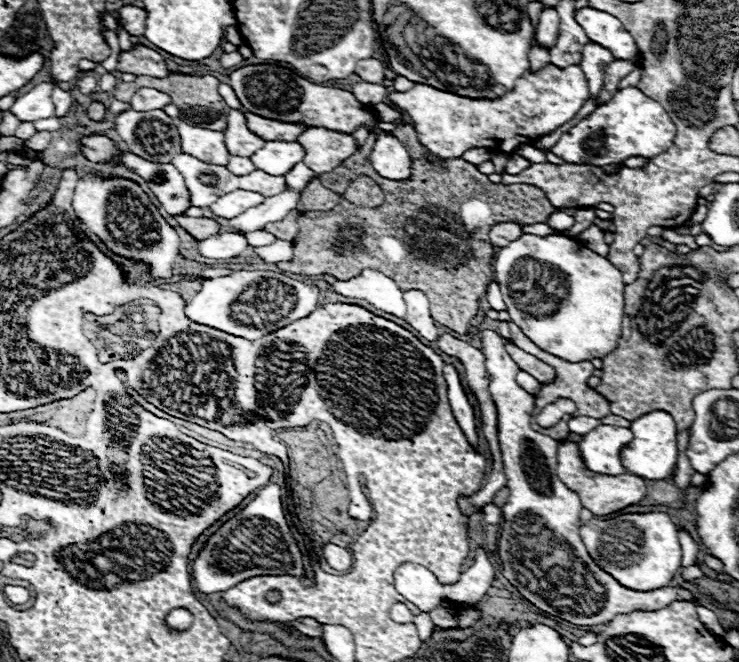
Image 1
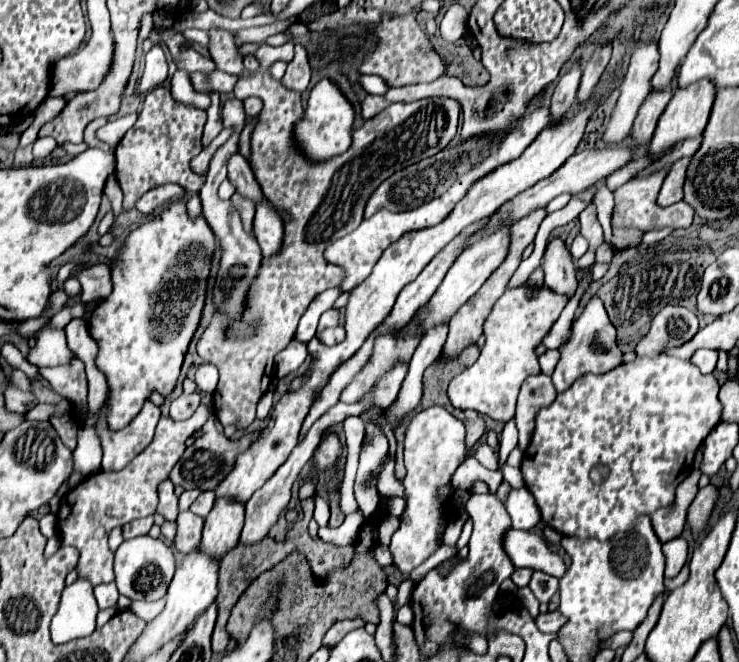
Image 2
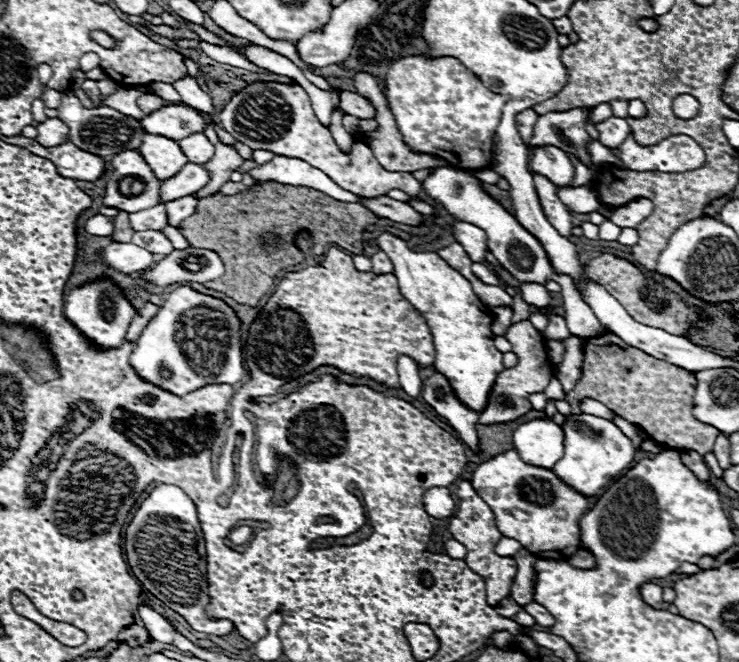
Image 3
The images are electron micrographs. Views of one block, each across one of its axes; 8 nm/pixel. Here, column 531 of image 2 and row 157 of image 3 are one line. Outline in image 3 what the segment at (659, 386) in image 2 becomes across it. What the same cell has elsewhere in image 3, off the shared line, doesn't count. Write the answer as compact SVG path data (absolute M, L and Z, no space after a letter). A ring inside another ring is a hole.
M410 56L394 62L386 74L386 98L390 104L390 112L394 114L398 128L404 134L404 142L412 146L416 152L440 156L460 170L482 170L492 164L492 136L496 124L500 122L502 106L508 98L486 90L482 82L470 70L466 70L456 58Z

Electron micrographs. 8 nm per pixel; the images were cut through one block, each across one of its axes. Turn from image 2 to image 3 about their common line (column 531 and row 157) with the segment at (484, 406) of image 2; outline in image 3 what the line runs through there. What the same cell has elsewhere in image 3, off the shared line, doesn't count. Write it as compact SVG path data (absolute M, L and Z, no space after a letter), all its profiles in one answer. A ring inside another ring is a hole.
M252 82L224 106L218 114L222 128L232 134L238 142L250 146L252 150L268 150L274 154L284 154L288 158L300 158L322 172L326 172L340 188L358 196L386 196L390 190L402 190L410 196L418 196L422 182L412 174L398 174L384 170L372 154L372 148L364 138L352 142L350 152L342 152L332 138L330 130L314 116L310 98L300 84L280 84L280 82Z

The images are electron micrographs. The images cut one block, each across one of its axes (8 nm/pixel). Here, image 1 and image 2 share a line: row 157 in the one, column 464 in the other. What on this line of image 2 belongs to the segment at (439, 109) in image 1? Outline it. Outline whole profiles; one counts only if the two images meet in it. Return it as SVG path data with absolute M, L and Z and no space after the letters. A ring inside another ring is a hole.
M430 406L428 410L422 410L412 418L404 440L406 476L402 484L404 484L406 510L400 518L398 530L392 534L392 540L390 540L390 554L394 558L394 566L400 572L410 574L432 552L440 548L444 516L452 514L454 500L442 498L438 490L444 486L450 486L456 468L464 460L466 460L464 424L456 416L452 416L442 406Z

